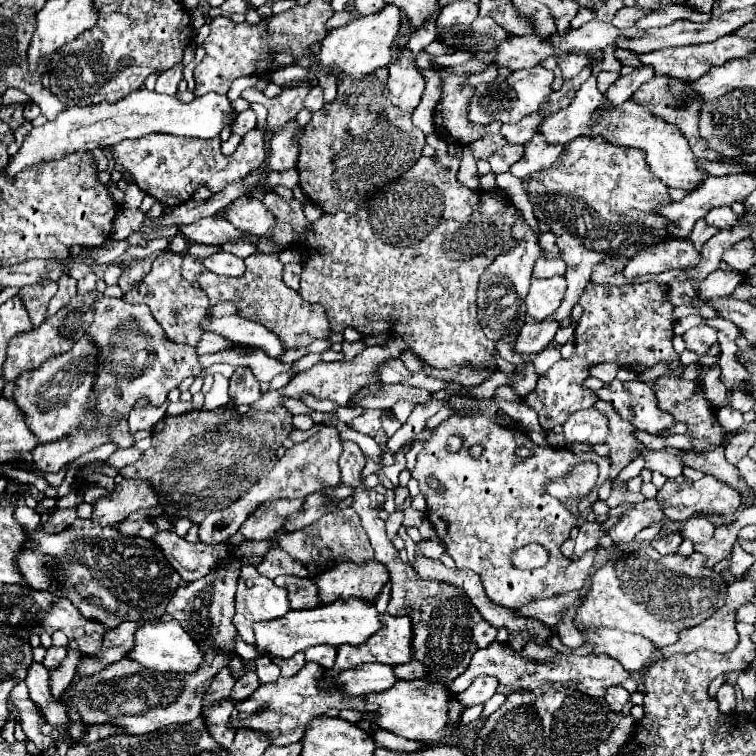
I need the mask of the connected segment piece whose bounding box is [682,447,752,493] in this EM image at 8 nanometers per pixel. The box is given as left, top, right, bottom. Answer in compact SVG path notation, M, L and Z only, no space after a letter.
M718 447L714 451L706 451L706 453L694 453L694 451L688 451L688 449L682 449L682 463L686 467L694 467L706 475L714 475L716 479L728 483L730 487L738 489L740 493L752 493L750 487L746 487L740 479L738 479L738 469L734 465L730 465L726 459L724 459L724 449Z

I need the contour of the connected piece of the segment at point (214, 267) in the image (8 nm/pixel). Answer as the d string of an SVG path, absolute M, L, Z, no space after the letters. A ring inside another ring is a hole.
M216 253L214 257L208 257L202 261L202 265L216 273L216 275L226 275L226 277L240 277L244 273L244 259L234 257L232 253Z

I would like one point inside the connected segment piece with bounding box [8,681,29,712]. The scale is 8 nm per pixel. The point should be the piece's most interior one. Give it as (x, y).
(20, 691)

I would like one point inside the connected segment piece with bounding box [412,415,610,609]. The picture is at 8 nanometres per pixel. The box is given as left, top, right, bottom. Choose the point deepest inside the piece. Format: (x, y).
(493, 504)

